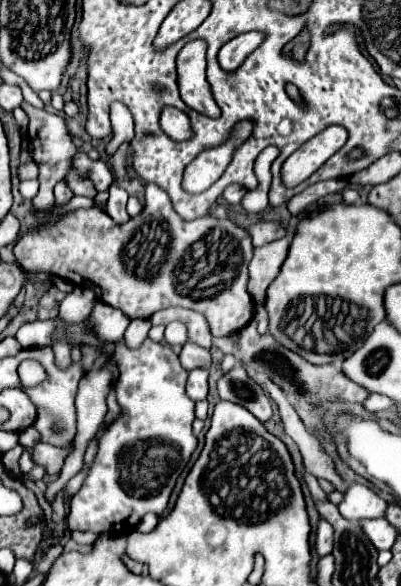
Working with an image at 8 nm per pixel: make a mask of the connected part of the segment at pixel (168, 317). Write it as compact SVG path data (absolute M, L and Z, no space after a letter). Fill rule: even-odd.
M169 307L169 309L161 309L151 317L153 325L167 325L171 321L181 321L187 325L189 329L189 341L201 345L201 347L211 347L211 331L209 331L209 323L207 319L191 309L183 309L183 307Z

